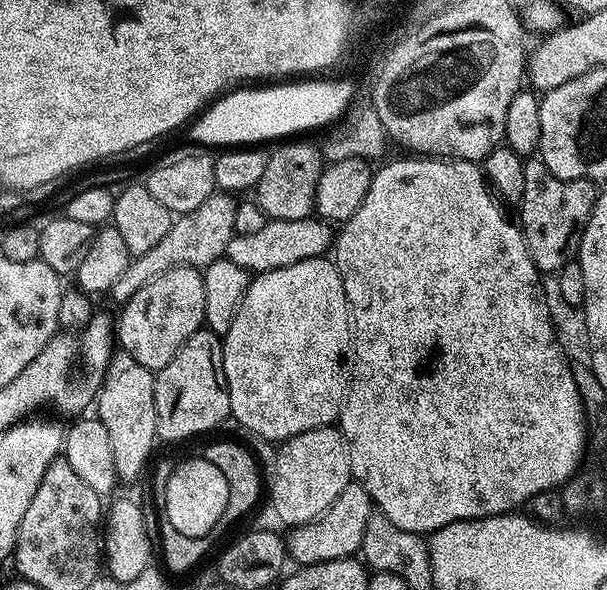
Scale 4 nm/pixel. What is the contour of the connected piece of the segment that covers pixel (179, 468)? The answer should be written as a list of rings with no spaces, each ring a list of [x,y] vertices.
[[[202,457],[174,464],[172,475],[163,485],[161,506],[164,511],[162,514],[178,532],[193,538],[210,536],[210,531],[219,527],[225,505],[229,505],[229,485],[217,465]]]

